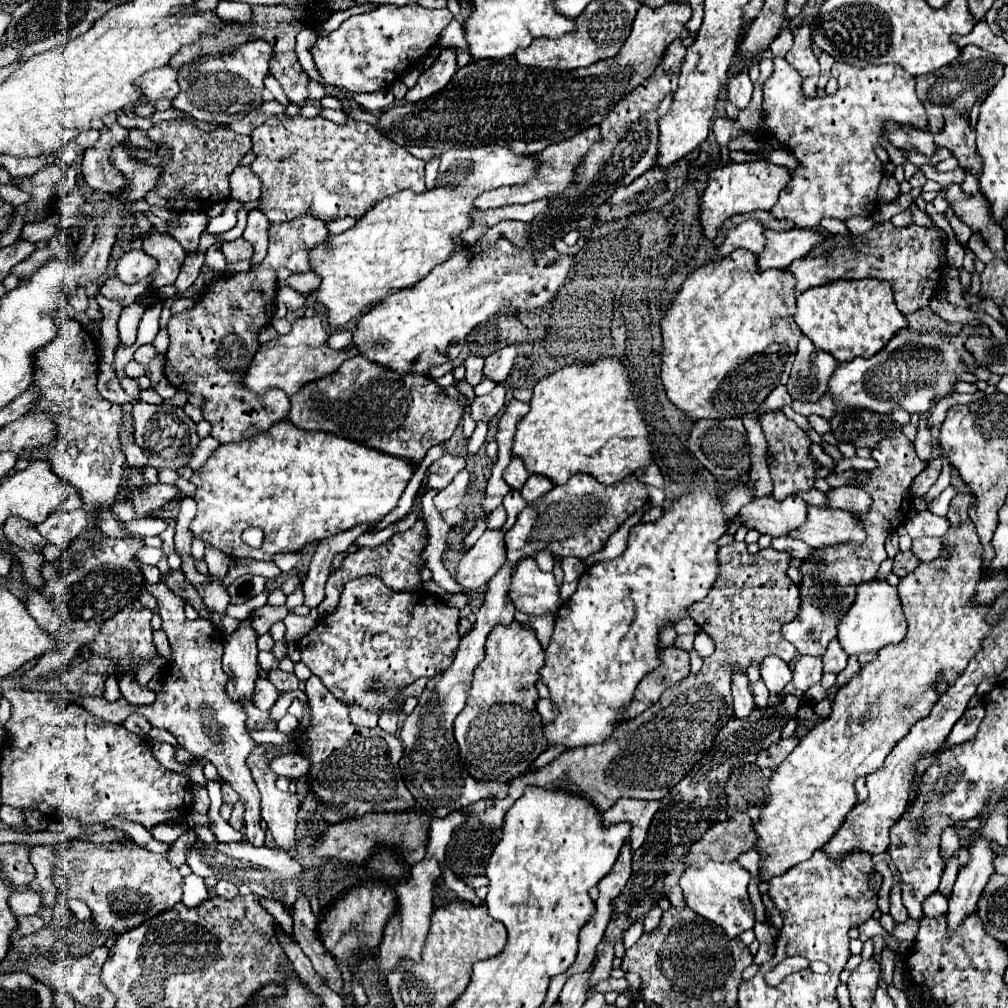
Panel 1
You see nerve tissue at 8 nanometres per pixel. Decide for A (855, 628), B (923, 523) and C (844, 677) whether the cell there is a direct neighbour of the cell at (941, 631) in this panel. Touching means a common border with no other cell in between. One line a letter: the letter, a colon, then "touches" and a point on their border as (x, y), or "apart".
A: touches (904, 618)
B: touches (948, 526)
C: touches (853, 678)

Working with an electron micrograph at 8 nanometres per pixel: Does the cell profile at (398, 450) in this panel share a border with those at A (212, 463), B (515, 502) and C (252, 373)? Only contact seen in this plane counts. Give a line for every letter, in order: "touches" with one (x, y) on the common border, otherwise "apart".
A: touches (353, 441)
B: apart
C: touches (323, 377)

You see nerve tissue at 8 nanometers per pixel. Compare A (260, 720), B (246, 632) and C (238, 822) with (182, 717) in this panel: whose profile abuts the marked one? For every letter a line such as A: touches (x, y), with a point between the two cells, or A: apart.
A: touches (246, 723)
B: touches (226, 674)
C: touches (243, 812)

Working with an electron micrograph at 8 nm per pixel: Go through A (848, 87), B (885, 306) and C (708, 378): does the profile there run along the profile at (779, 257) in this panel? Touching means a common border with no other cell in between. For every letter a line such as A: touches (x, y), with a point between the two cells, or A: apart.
A: touches (806, 228)
B: apart
C: touches (766, 269)

